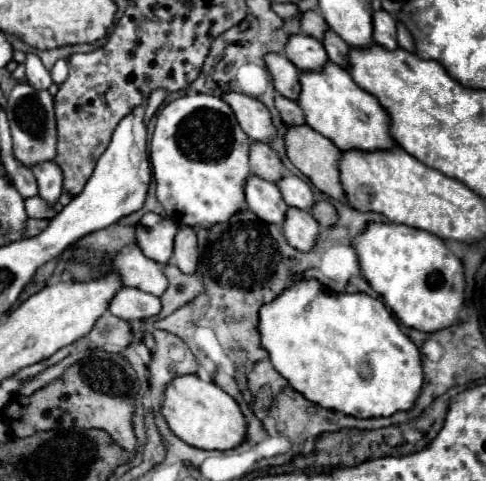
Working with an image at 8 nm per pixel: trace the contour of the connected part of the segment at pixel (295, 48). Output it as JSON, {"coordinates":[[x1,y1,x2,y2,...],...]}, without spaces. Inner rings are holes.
{"coordinates":[[293,35,285,45,285,57,299,69,299,71,321,71,323,65,329,63,327,51,321,41,309,35]]}

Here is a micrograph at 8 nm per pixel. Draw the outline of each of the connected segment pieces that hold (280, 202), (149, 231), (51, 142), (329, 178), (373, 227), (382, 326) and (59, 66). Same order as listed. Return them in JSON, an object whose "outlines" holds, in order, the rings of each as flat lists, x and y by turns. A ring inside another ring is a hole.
{"outlines":[[[251,175,245,185,245,197,249,203,249,209,263,219,265,223,281,225,285,219,285,211,289,205,285,199,281,199,281,191,275,183,269,183,257,175]],[[145,213,135,231,137,231,137,245,141,247,141,251,149,259,167,265,169,259,173,257,175,235,179,227,161,215]],[[19,83,7,99,7,119,11,123,11,135,13,135,13,157,21,165,33,167,37,163,55,159,57,123,55,123,55,103,49,91,35,91,33,87,29,87,29,83]],[[289,127,287,135,285,135,285,147,287,147,287,157,291,159,291,163,305,175,311,179,311,183,323,191,327,197,347,205,349,205,349,199,343,191,343,185,341,185,341,177,339,177,339,159,341,159,341,151,329,141,325,139,323,135,319,135,317,131,313,131,311,127]],[[369,223,367,229,357,235,353,247,359,255,363,277,383,297,383,303,395,313,395,317,403,325,423,333,435,333,459,323,459,311,465,303,465,269,455,253,439,237,407,225]],[[301,279,285,289,273,303,259,311,261,345,269,351,273,367,289,381,289,385,309,401,341,411,345,415,371,419,391,417,397,411,413,409,423,381,423,363,417,345,401,331,399,323,387,307,365,293,333,293,315,279]],[[59,59,59,61,53,65,53,69,51,69,53,83,57,83,57,85,63,85,63,83,67,81,67,75,69,75,69,65,67,65,67,61]]]}

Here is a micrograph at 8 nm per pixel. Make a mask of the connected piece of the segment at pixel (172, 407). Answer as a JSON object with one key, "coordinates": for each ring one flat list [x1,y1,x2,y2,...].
{"coordinates":[[183,375,181,379,173,379,173,383,169,383,167,391,165,391,165,403,161,407,161,413,165,415,171,431,181,439,185,441,187,445,191,447,197,447,197,449,207,449,207,451,227,451,227,449,235,449,239,447,243,441,247,441,247,419,245,415,241,413,237,401,227,395,223,389,219,389,215,383,209,383,209,381,203,381,199,379,197,375]]}

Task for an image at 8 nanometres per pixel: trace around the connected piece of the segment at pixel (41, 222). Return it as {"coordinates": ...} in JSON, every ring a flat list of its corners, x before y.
{"coordinates":[[29,219,27,221,27,237,35,237,41,231,45,231,49,225,49,219]]}

